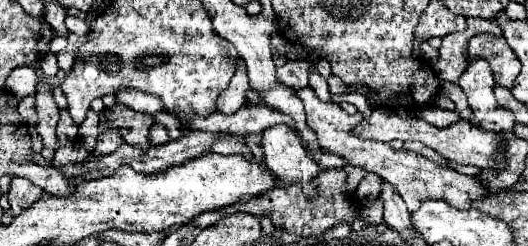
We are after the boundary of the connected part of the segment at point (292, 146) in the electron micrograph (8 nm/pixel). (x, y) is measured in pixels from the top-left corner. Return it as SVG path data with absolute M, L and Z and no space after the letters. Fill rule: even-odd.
M284 123L266 127L260 133L260 145L264 151L264 165L284 183L298 183L308 197L314 197L312 177L320 173L320 167L308 157L296 131Z

